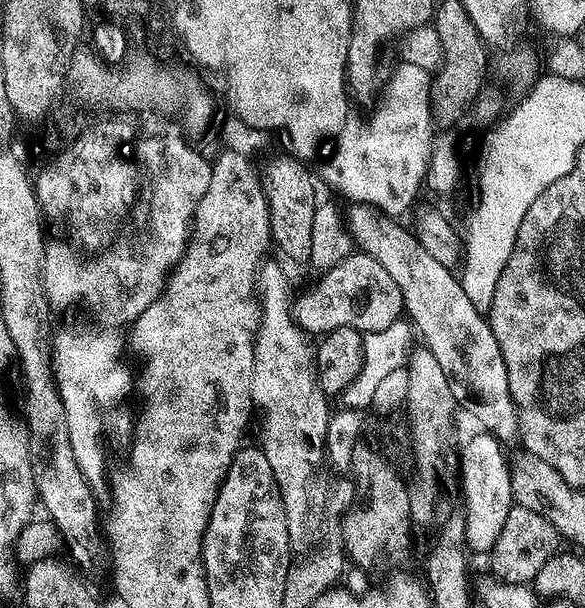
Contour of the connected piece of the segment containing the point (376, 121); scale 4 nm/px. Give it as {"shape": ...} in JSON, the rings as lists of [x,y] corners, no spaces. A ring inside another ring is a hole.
{"shape":[[[399,63],[397,67],[386,86],[383,85],[382,96],[372,114],[360,121],[358,125],[353,122],[346,124],[344,128],[346,142],[340,142],[336,146],[336,152],[332,158],[332,168],[337,174],[331,178],[329,185],[336,192],[340,191],[351,203],[372,205],[386,216],[400,218],[411,206],[419,188],[421,190],[425,183],[433,148],[434,115],[430,110],[432,74],[412,63]]]}

